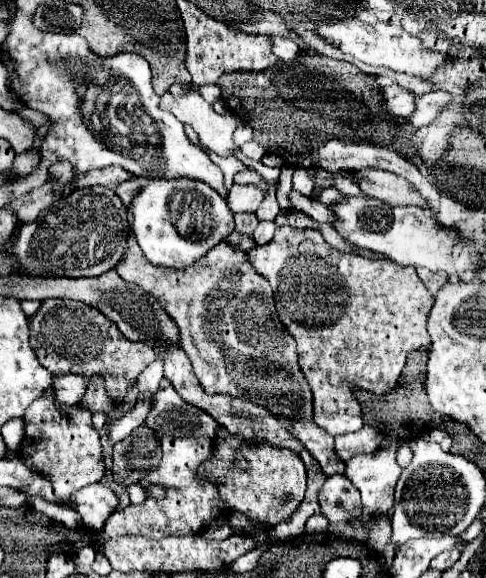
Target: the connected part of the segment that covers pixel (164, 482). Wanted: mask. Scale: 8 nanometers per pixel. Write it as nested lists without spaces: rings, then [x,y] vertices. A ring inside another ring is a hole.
[[[172,386],[158,390],[152,402],[144,424],[158,434],[164,456],[158,470],[140,482],[146,490],[146,500],[116,510],[104,526],[108,536],[146,536],[152,540],[164,536],[194,536],[206,522],[230,516],[226,504],[218,498],[218,488],[212,482],[198,482],[198,478],[194,478],[194,470],[210,458],[210,442],[214,442],[214,434],[218,434],[218,422],[210,418],[210,414],[184,402]],[[150,484],[160,484],[166,490],[162,502],[150,498]]]

